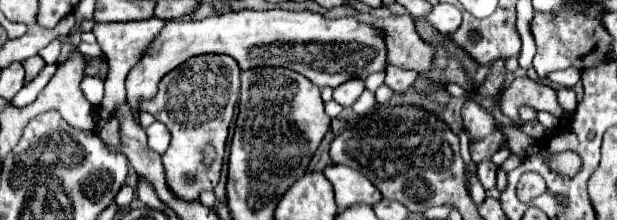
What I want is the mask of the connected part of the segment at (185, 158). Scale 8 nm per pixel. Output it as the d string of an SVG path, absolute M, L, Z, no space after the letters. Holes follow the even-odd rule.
M203 54L183 62L179 68L171 70L159 82L159 92L155 100L149 100L141 110L155 116L171 132L171 144L163 154L167 188L175 198L185 202L199 200L201 192L213 190L219 182L225 142L229 134L229 124L235 114L235 104L239 98L239 64L225 54ZM213 146L215 160L205 164L205 148ZM185 176L193 176L195 182L185 182Z

